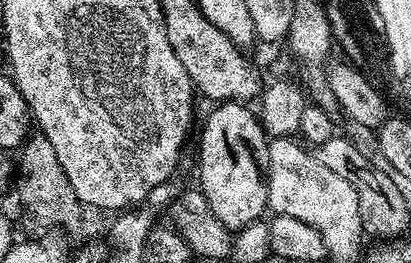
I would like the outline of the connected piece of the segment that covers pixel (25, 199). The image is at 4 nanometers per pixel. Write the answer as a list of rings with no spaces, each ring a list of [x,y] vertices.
[[[32,132],[20,146],[17,157],[17,197],[23,235],[31,239],[41,239],[55,229],[77,233],[83,225],[83,206],[77,199],[73,185],[66,178],[65,171],[58,162],[53,143],[43,133]]]

